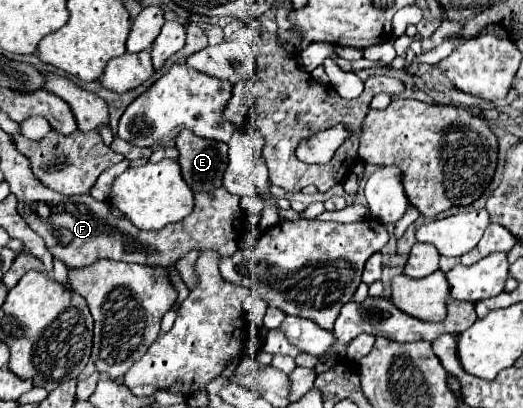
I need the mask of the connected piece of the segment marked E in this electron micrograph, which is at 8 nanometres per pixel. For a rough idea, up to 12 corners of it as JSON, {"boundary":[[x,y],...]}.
{"boundary":[[178,134],[178,164],[194,192],[222,186],[228,144]]}

